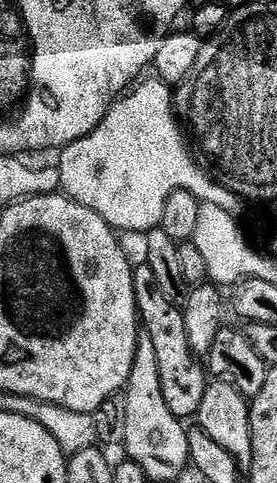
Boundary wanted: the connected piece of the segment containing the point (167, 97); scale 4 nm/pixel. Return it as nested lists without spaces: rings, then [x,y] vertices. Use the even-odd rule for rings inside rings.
[[[154,76],[148,78],[148,82],[140,81],[130,92],[124,93],[108,110],[101,124],[97,124],[97,128],[89,132],[89,136],[62,147],[57,163],[62,193],[81,203],[85,208],[97,212],[97,216],[104,218],[119,232],[122,230],[146,232],[156,229],[161,220],[161,212],[165,208],[165,200],[169,200],[169,196],[178,190],[189,192],[194,198],[209,204],[217,204],[217,208],[235,214],[238,206],[241,206],[241,199],[226,190],[193,157],[188,139],[173,109],[173,94],[167,83]]]

